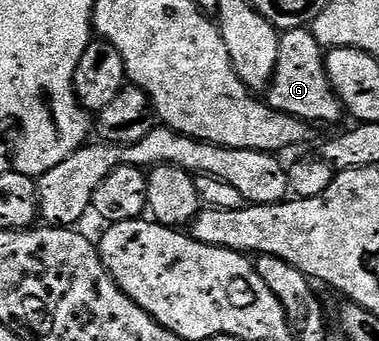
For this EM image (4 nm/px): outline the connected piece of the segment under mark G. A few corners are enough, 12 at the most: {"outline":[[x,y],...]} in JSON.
{"outline":[[311,29],[280,35],[266,101],[332,126],[342,107]]}

